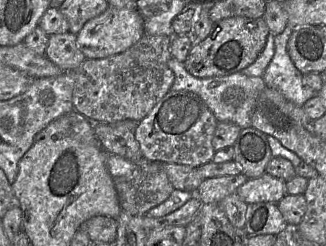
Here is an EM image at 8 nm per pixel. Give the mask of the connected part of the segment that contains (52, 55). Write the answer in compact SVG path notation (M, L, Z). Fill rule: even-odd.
M70 32L49 35L45 56L63 71L76 70L86 59Z

